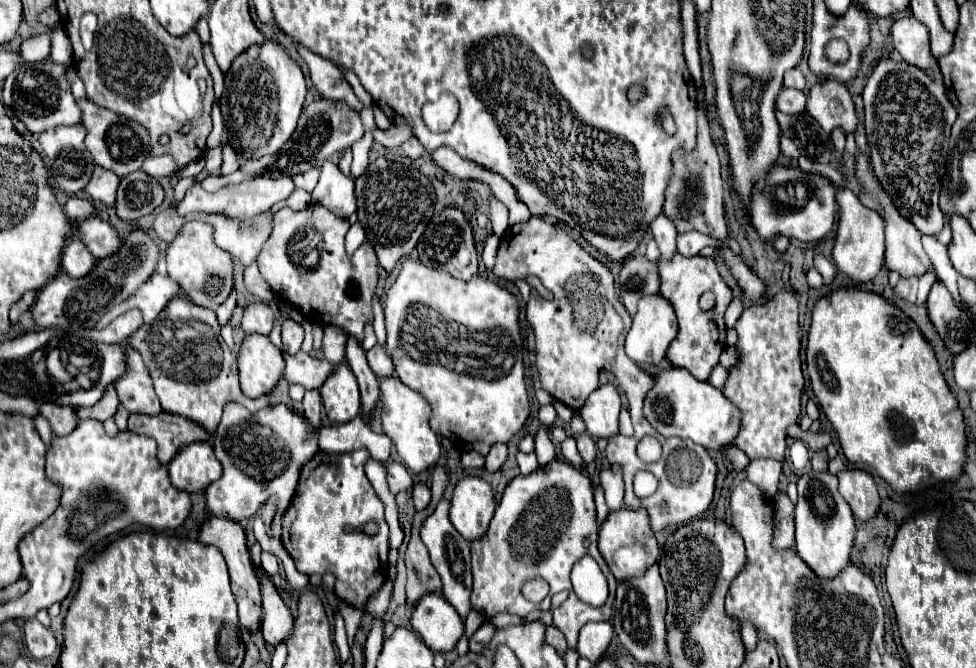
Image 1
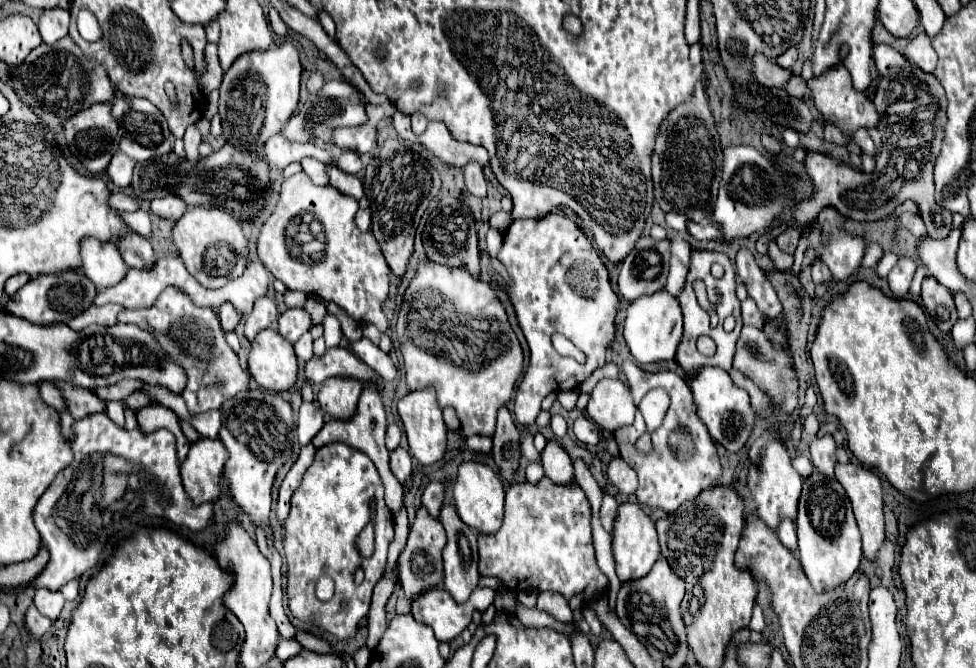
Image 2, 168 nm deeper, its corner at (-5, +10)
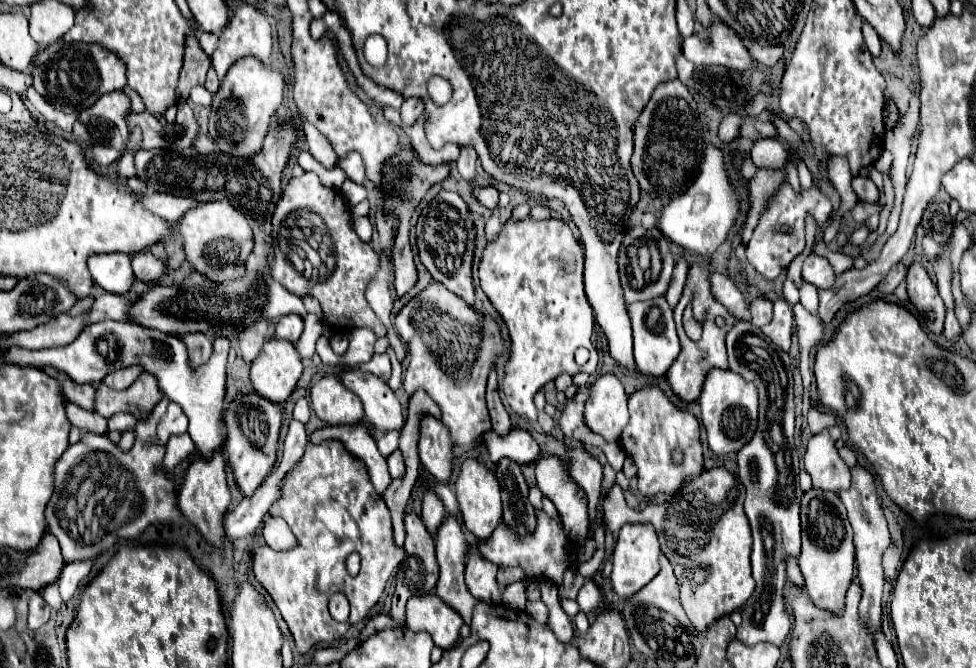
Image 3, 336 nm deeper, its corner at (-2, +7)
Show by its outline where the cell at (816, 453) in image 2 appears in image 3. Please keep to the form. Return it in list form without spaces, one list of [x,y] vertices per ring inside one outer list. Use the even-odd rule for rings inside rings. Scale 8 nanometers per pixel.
[[[823,430],[809,440],[803,462],[805,470],[813,480],[813,486],[835,494],[849,488],[851,470],[839,456],[835,440],[831,438],[829,430]]]

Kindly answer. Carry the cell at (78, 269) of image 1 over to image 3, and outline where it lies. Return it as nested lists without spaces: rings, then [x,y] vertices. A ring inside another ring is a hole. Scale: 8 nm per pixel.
[[[95,254],[89,258],[89,270],[95,284],[111,294],[127,294],[135,280],[129,254]]]

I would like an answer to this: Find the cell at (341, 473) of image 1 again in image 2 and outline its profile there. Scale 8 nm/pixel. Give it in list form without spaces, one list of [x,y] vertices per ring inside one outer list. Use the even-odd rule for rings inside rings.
[[[328,443],[316,451],[314,463],[308,467],[302,485],[294,491],[292,495],[292,509],[286,519],[286,537],[284,537],[284,549],[286,549],[286,561],[288,561],[288,599],[290,599],[290,609],[294,617],[300,621],[314,623],[322,627],[324,631],[332,633],[338,639],[350,639],[354,637],[358,623],[368,615],[370,603],[372,603],[372,589],[374,585],[382,579],[384,567],[386,567],[386,555],[388,555],[388,545],[390,539],[394,539],[394,519],[392,513],[384,501],[384,489],[382,481],[378,477],[378,471],[374,469],[374,463],[358,449],[346,445],[346,443]],[[380,495],[380,513],[376,515],[376,525],[374,525],[374,553],[370,557],[362,557],[358,551],[358,535],[366,527],[366,523],[372,519],[370,515],[370,499]],[[356,567],[362,567],[366,577],[360,585],[354,585],[352,573]],[[328,575],[336,583],[336,593],[330,601],[321,601],[316,596],[316,581]],[[348,601],[348,607],[344,609],[342,603]]]

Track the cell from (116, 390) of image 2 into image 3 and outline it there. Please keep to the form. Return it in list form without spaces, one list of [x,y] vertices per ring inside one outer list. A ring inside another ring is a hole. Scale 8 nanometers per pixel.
[[[132,365],[131,368],[125,368],[125,370],[119,370],[119,372],[111,372],[109,376],[106,376],[103,380],[109,388],[115,388],[115,390],[123,390],[127,388],[131,382],[134,382],[142,368],[140,366]]]

